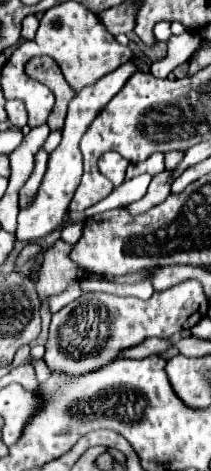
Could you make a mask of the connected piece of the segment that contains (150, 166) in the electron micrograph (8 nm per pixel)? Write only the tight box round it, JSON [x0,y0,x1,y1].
[126,153,165,180]

